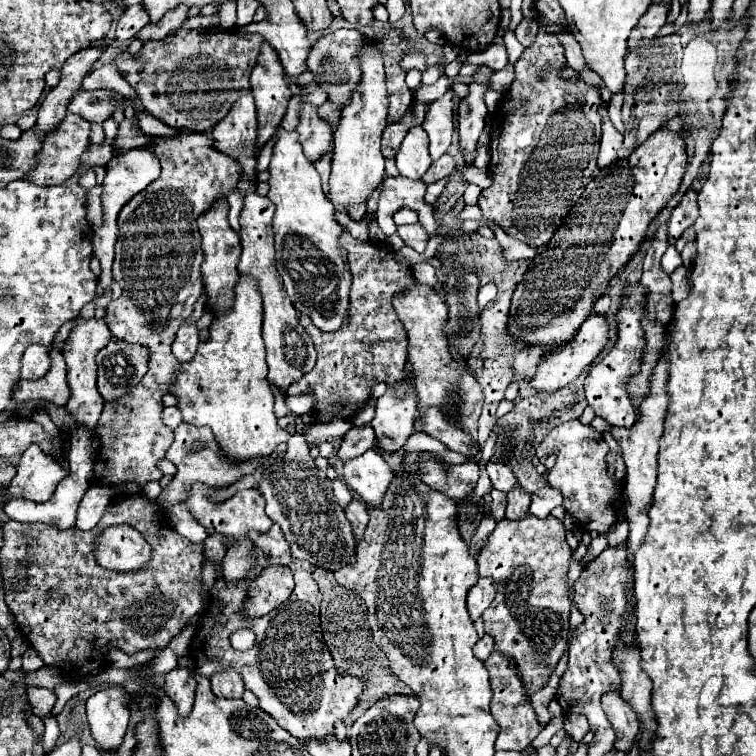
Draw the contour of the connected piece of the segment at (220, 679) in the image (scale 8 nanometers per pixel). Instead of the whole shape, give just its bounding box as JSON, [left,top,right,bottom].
[209,669,245,699]

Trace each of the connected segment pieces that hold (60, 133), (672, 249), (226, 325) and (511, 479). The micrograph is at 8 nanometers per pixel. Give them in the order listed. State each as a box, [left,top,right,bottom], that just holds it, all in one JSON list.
[[29,113,89,185],[661,245,681,273],[171,275,289,459],[485,461,519,493]]

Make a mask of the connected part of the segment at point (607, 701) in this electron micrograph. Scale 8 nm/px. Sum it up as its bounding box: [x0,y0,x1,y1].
[603,691,639,753]

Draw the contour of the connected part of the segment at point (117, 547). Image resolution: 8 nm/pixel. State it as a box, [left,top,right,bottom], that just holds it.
[93,524,151,571]

